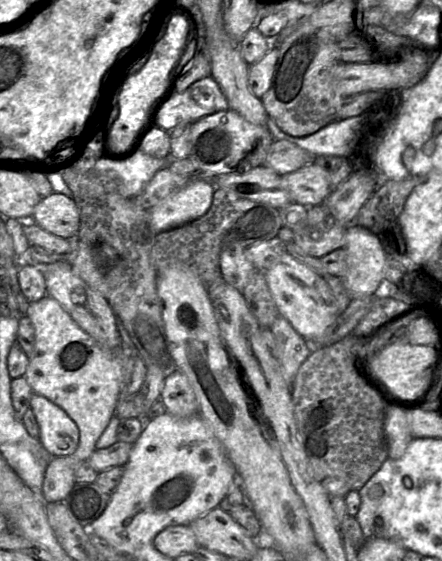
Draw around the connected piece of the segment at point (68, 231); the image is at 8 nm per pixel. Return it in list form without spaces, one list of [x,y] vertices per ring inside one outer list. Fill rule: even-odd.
[[[53,192],[41,198],[30,221],[53,235],[68,239],[78,233],[80,213],[73,198]]]

